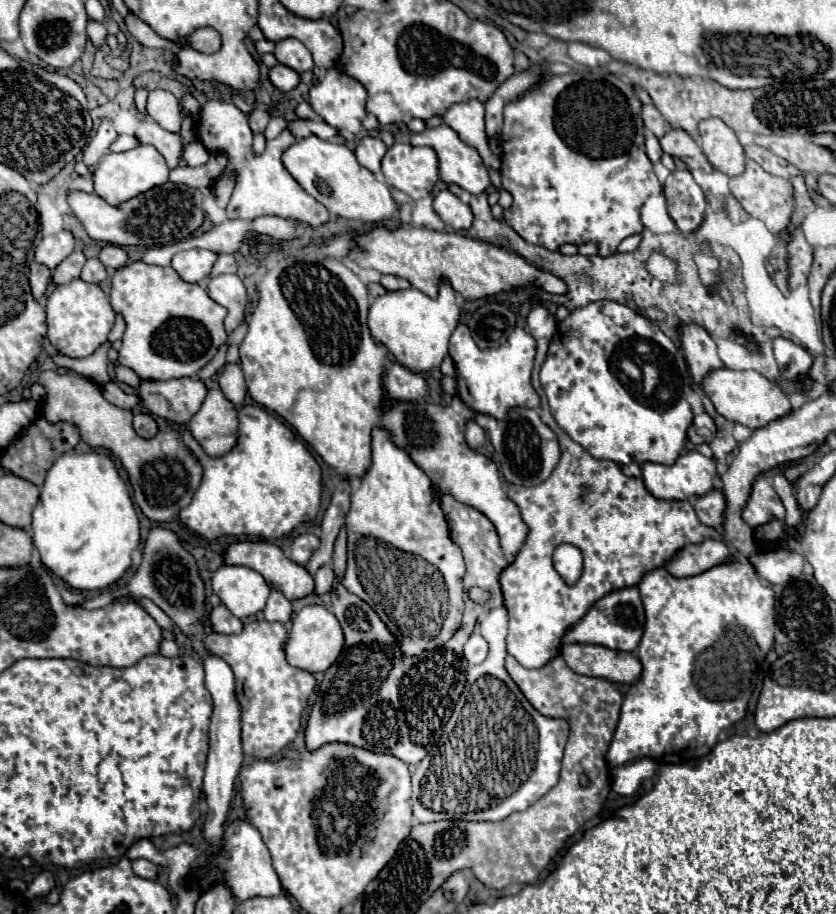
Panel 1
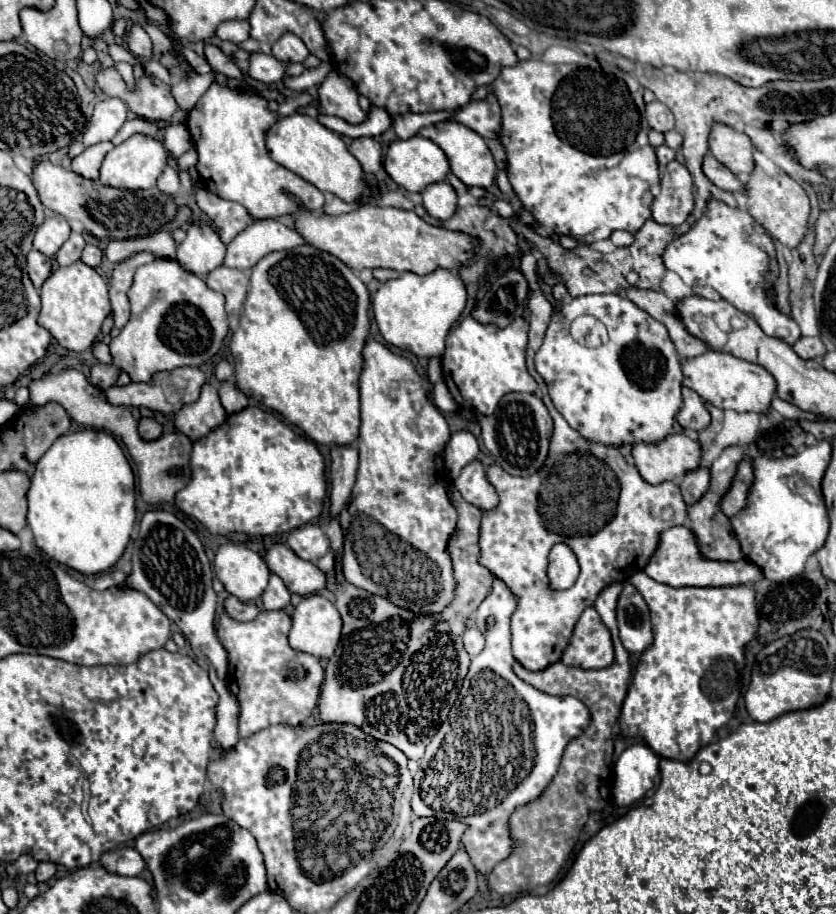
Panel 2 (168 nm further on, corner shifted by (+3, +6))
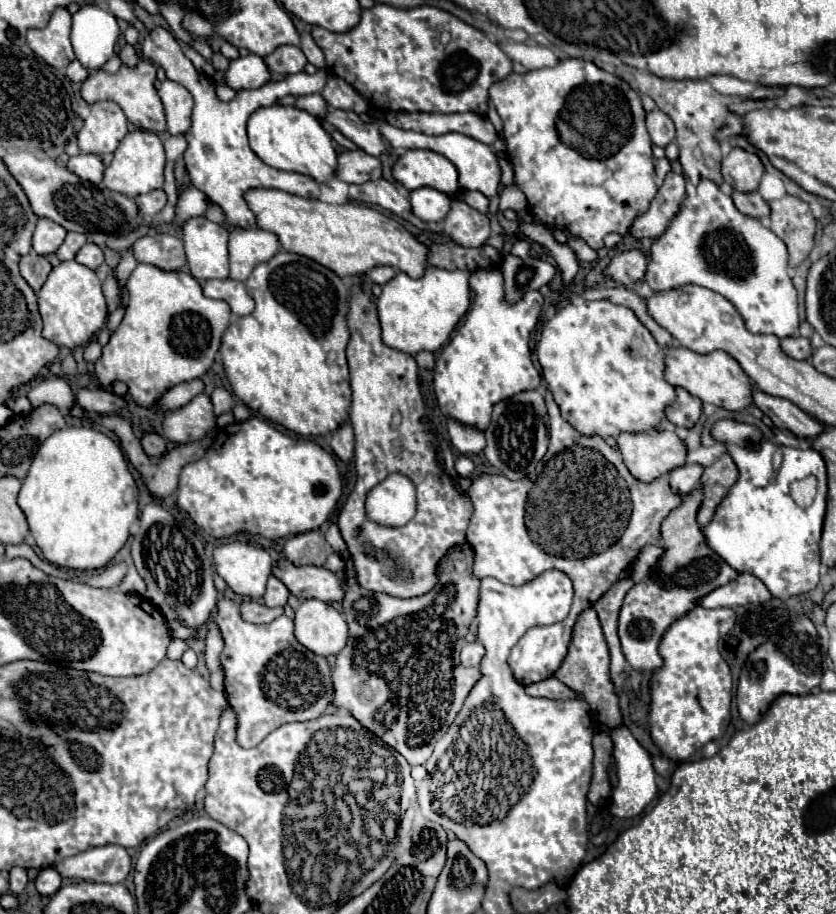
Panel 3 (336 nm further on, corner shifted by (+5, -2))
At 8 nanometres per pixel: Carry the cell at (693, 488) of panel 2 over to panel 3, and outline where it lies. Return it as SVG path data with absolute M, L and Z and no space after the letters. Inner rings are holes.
M685 463L677 469L673 469L669 473L669 481L671 481L671 489L681 495L681 497L687 497L701 481L701 475L703 475L703 467L701 465L691 465L691 463Z

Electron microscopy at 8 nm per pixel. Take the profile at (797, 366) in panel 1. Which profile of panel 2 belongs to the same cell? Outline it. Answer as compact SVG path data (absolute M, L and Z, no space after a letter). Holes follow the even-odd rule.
M709 201L707 213L691 227L691 231L675 237L667 245L663 261L665 267L675 271L689 287L709 285L743 313L753 313L765 335L777 337L787 345L793 345L801 337L799 325L791 317L775 311L771 301L763 295L765 283L777 277L775 247L771 235L767 235L767 231L757 225L747 211L727 207L719 201Z

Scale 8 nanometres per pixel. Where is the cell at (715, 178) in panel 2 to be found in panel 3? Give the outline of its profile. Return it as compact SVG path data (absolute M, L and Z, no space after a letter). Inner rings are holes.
M733 191L731 193L737 209L749 217L755 217L755 219L763 219L763 217L769 217L771 209L769 209L769 203L759 195L759 193L741 193L741 191Z

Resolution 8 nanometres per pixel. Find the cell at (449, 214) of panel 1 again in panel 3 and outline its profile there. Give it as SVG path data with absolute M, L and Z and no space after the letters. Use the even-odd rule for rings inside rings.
M421 187L411 191L409 203L411 203L413 215L427 223L441 221L445 217L445 211L449 211L449 197L431 187Z

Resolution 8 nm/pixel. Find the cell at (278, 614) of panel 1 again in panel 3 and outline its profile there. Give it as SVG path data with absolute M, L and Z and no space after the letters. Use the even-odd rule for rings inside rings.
M271 575L267 581L267 591L263 595L263 601L267 607L277 607L277 605L287 605L287 597L289 597L289 589L275 577Z

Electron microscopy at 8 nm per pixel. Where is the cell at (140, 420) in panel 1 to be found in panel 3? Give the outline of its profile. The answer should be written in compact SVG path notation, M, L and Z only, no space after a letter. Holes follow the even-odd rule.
M155 433L145 435L141 439L141 445L143 445L143 449L149 457L161 457L167 451L167 441L161 435L155 435Z

